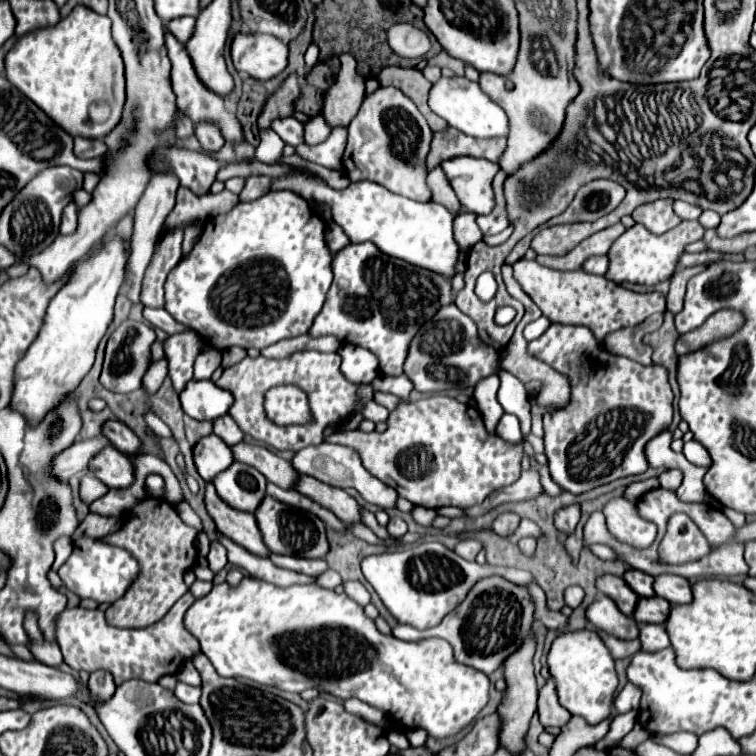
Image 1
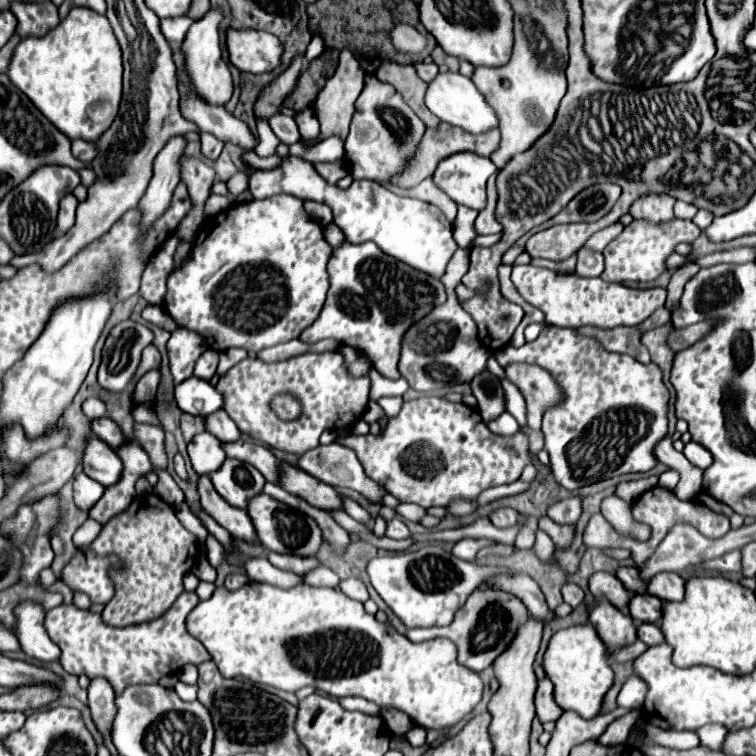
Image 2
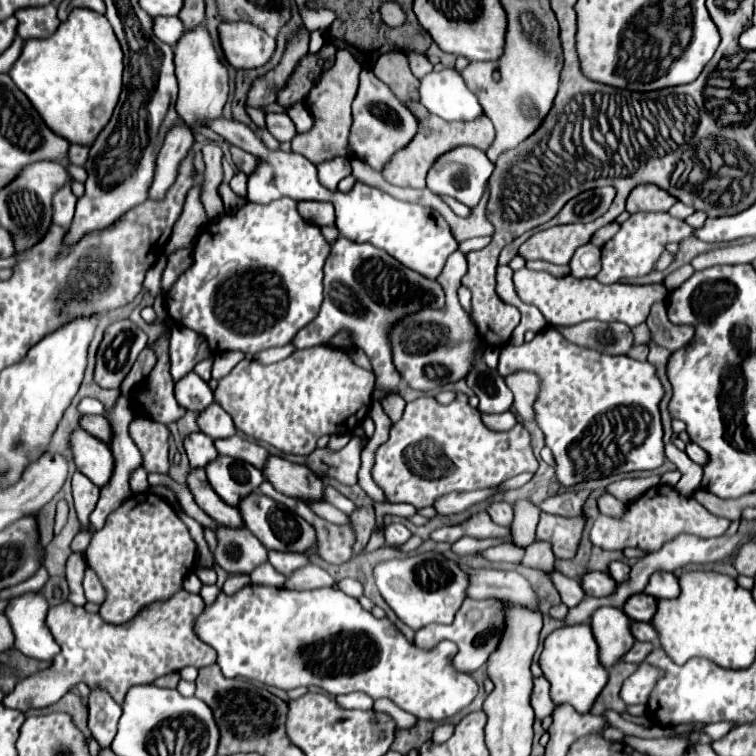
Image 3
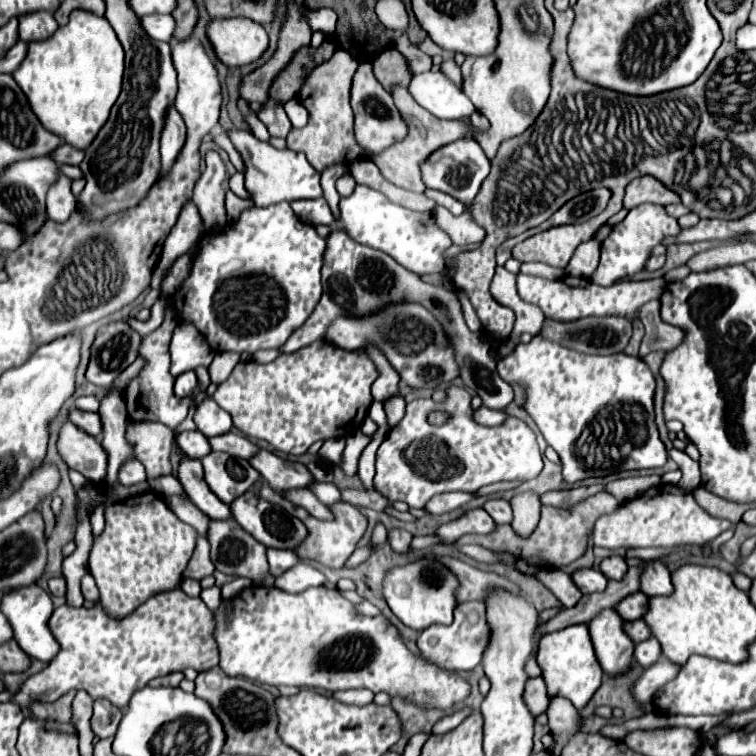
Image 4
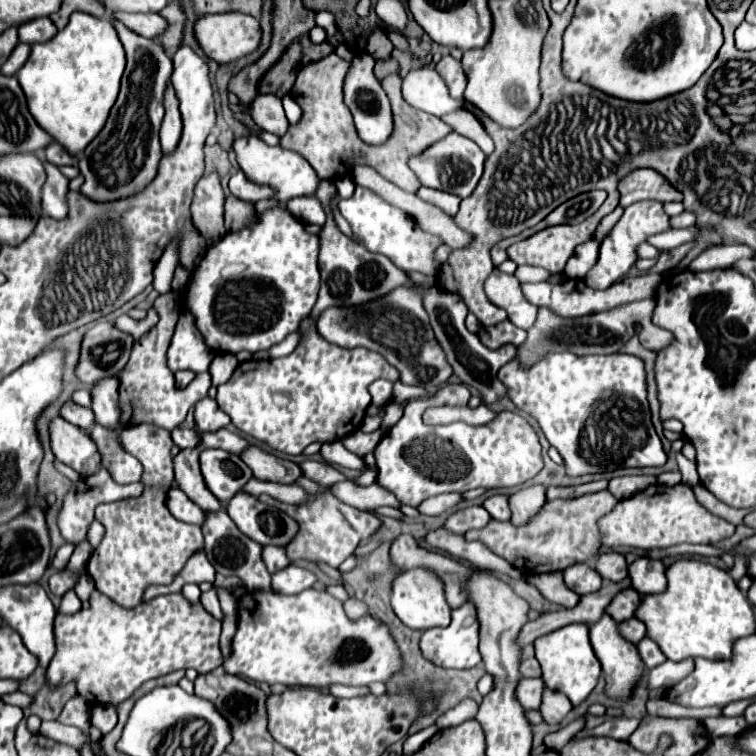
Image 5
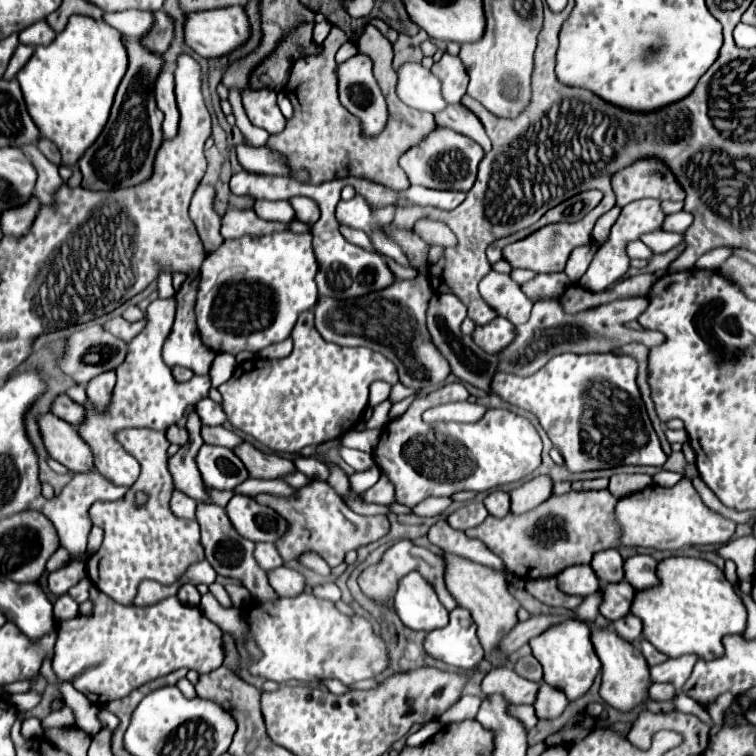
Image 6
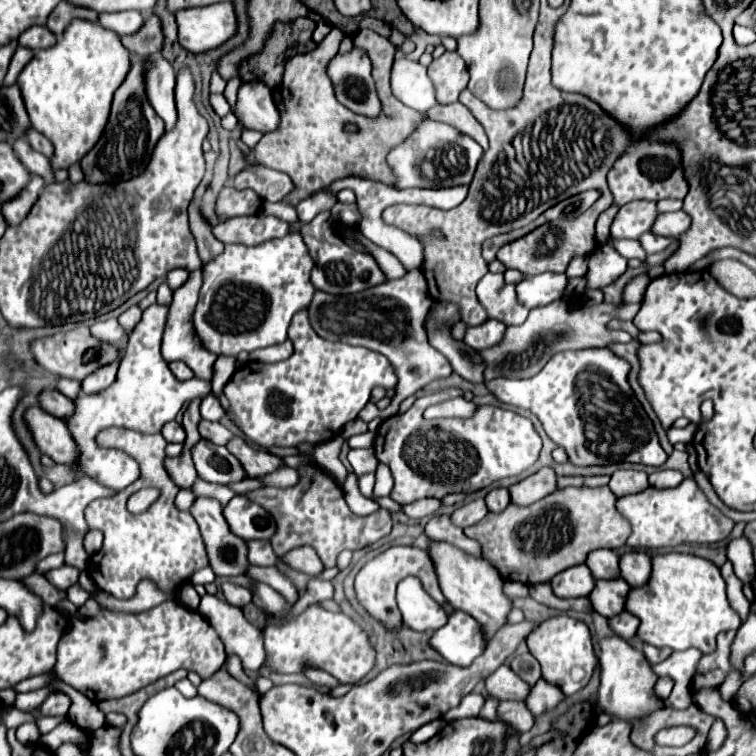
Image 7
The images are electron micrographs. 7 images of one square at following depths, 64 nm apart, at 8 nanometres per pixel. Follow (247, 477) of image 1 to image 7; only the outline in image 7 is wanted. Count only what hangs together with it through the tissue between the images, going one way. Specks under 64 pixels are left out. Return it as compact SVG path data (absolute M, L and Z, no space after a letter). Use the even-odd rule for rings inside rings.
M200 440L192 450L192 458L198 476L206 482L228 486L232 482L240 482L246 478L242 464L234 454L228 452L226 446L216 446L208 440Z

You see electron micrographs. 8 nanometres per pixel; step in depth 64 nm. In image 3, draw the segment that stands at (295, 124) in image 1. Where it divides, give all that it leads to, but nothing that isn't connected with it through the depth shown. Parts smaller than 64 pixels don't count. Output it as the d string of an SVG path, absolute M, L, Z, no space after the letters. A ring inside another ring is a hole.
M266 114L266 126L278 142L292 142L296 136L296 126L288 114Z

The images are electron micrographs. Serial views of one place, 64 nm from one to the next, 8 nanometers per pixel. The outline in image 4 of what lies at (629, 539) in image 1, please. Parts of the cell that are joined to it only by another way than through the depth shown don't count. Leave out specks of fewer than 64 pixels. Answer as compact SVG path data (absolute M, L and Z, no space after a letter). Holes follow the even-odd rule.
M598 492L594 496L590 496L588 500L580 502L574 510L558 510L558 508L542 508L542 518L536 526L536 530L532 532L530 538L518 538L514 534L514 530L504 524L504 526L498 526L496 532L492 534L486 534L486 536L478 536L478 534L466 534L462 536L456 544L458 546L466 546L466 544L478 544L482 548L490 548L492 552L496 550L504 550L504 552L510 552L514 556L520 556L520 558L528 558L528 556L542 556L544 558L544 566L546 568L558 568L558 566L564 566L564 564L570 564L574 562L576 558L580 558L586 550L586 538L588 538L588 532L592 530L596 518L600 514L608 514L614 512L616 508L620 506L620 502L616 502L614 496L610 494L604 494L604 492Z

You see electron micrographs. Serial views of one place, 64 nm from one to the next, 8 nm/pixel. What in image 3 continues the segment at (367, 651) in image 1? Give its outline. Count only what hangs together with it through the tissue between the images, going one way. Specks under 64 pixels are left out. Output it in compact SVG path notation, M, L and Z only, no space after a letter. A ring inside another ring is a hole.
M248 584L232 596L220 592L218 598L212 604L204 606L204 610L198 614L194 632L202 642L210 644L216 650L218 666L226 678L242 676L282 690L316 686L332 696L358 690L368 694L372 700L388 698L402 710L414 714L418 720L428 720L434 724L442 724L454 718L478 694L478 682L470 674L456 670L452 664L452 656L458 652L454 642L442 640L430 650L418 648L416 644L408 642L388 618L374 618L360 606L356 598L346 596L336 586L316 590L290 590Z

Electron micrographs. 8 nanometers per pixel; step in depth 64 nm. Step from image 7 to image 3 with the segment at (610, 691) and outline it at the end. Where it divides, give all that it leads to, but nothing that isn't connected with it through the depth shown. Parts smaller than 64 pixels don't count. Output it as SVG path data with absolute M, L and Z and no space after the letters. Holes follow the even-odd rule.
M602 606L594 612L592 632L600 644L600 660L606 668L618 662L620 656L626 654L636 642L630 632L630 624L630 618L614 606Z

